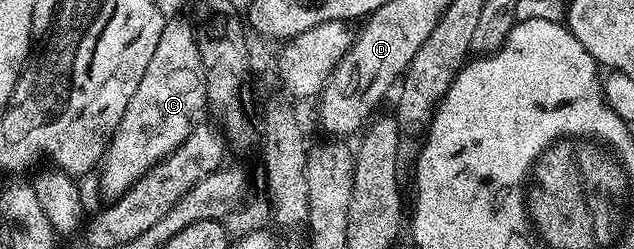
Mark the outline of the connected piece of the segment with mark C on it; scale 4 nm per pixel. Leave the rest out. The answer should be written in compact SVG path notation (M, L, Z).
M169 20L165 24L162 39L158 39L158 47L154 47L154 56L146 66L146 75L142 75L142 83L138 83L138 91L134 91L114 131L106 153L108 170L102 183L108 199L121 197L150 167L169 157L190 135L192 126L201 120L200 112L208 105L206 75L198 55L196 34L185 21Z

